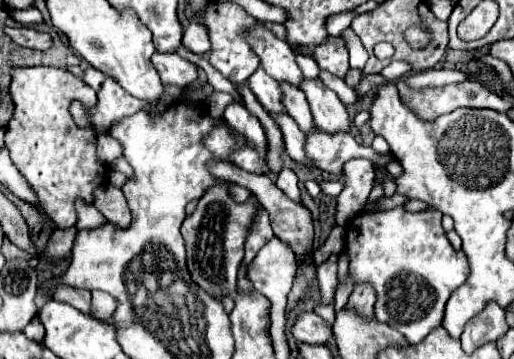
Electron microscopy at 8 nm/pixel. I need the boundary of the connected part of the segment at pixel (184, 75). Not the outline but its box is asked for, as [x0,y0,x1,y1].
[151,52,197,88]

